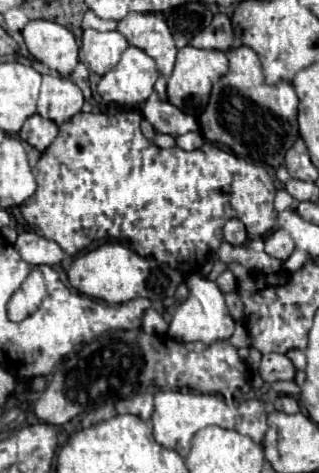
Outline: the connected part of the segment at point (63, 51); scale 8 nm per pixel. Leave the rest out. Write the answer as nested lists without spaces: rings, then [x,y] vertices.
[[[29,21],[23,29],[29,53],[59,75],[69,75],[77,65],[77,43],[69,29],[55,21]]]

